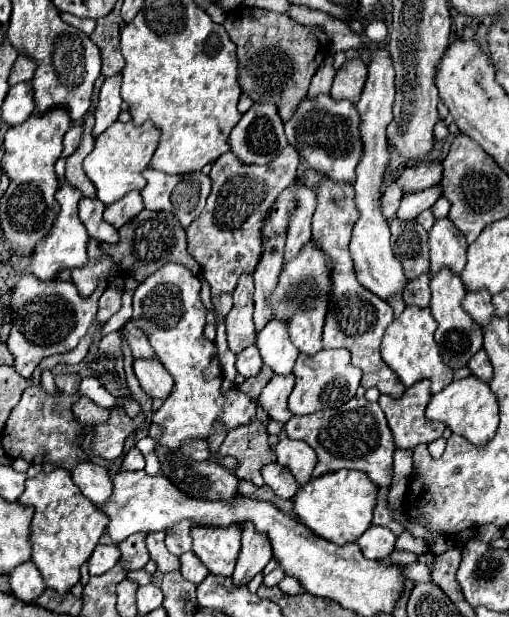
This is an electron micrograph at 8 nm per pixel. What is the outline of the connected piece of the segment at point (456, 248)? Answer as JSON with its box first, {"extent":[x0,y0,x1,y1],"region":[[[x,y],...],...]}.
{"extent":[429,217,465,275],"region":[[[449,217],[435,219],[429,231],[429,253],[431,253],[431,275],[441,267],[451,267],[457,275],[465,267],[465,235],[455,229]]]}

